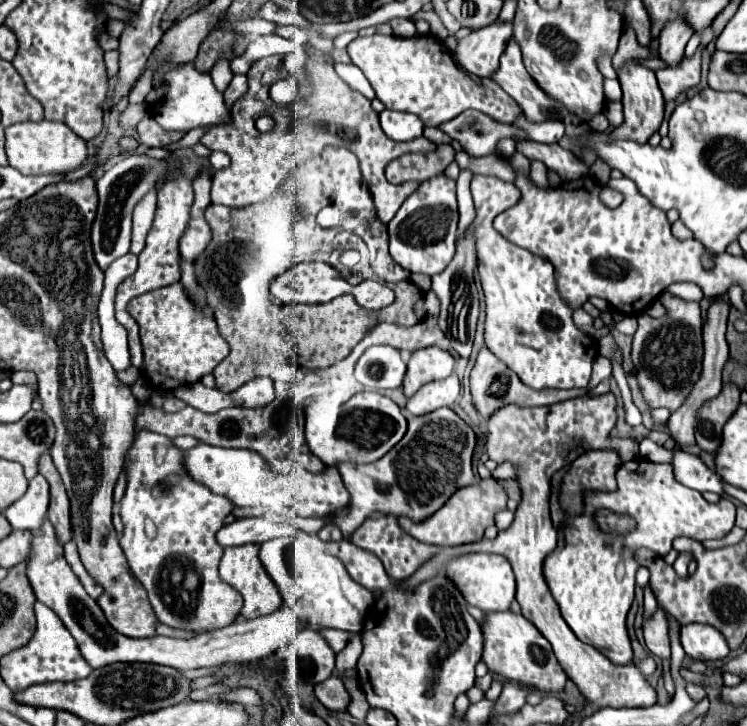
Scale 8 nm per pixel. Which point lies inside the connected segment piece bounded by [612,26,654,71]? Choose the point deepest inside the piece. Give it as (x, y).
(628, 47)

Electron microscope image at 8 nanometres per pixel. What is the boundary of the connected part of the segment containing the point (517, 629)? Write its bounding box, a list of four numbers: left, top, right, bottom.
[483,612,569,692]

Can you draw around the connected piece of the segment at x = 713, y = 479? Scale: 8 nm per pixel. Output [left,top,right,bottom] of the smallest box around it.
[673,450,723,494]

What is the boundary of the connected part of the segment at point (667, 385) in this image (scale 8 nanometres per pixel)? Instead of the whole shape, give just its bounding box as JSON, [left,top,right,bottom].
[631,292,703,412]

